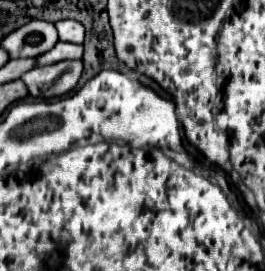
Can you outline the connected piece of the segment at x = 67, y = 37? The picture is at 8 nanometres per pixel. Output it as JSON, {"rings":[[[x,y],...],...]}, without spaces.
{"rings":[[[72,19],[58,21],[56,29],[58,29],[60,41],[68,41],[68,43],[82,43],[84,41],[84,27],[78,21],[72,21]]]}

